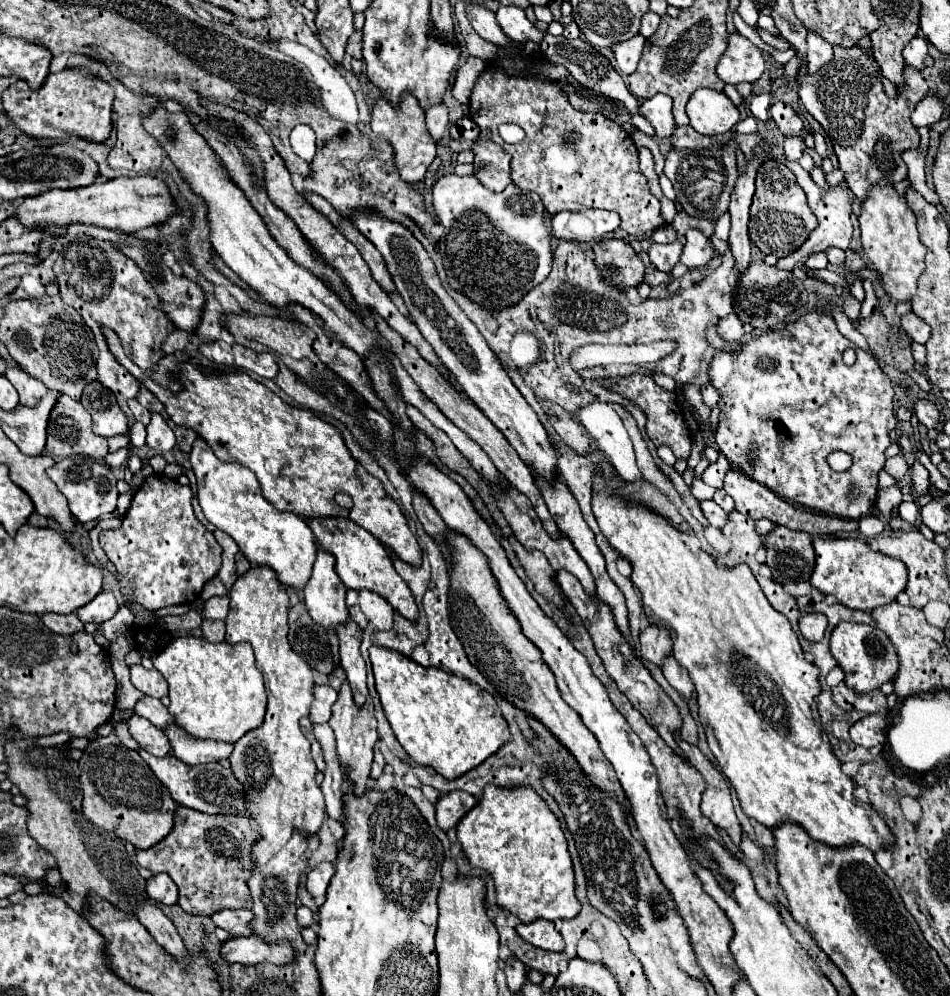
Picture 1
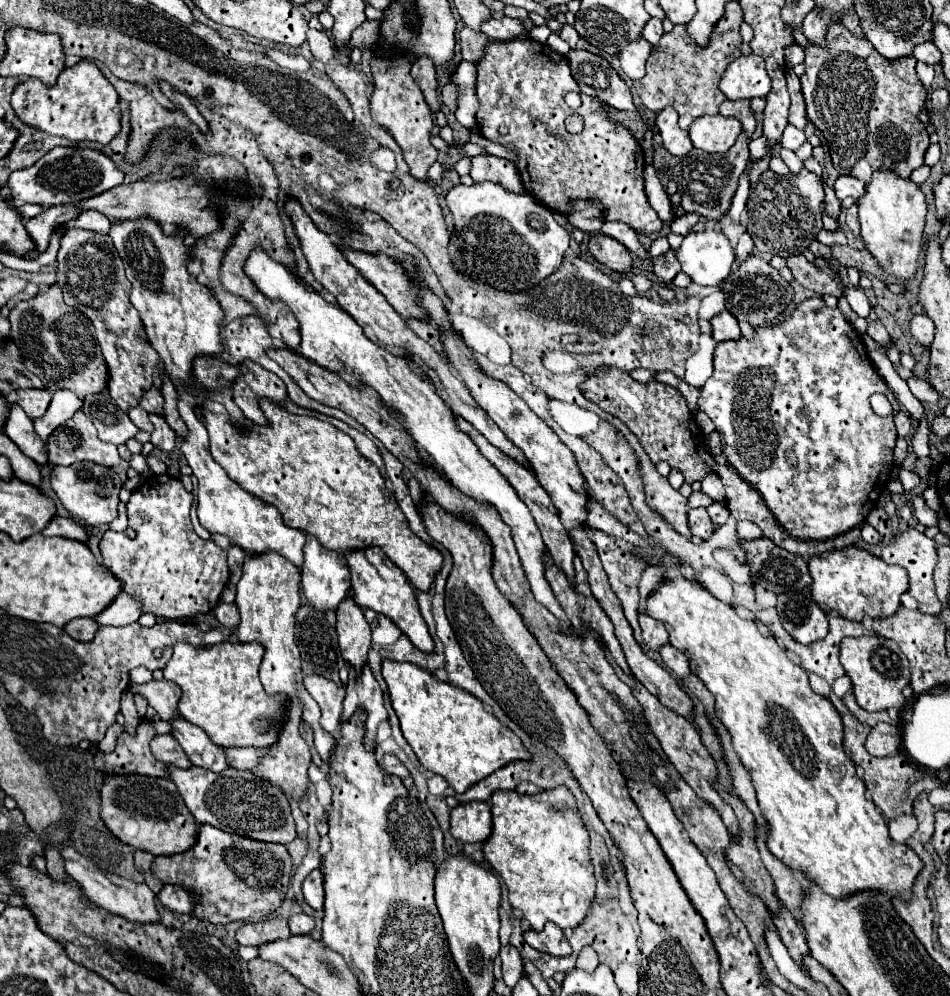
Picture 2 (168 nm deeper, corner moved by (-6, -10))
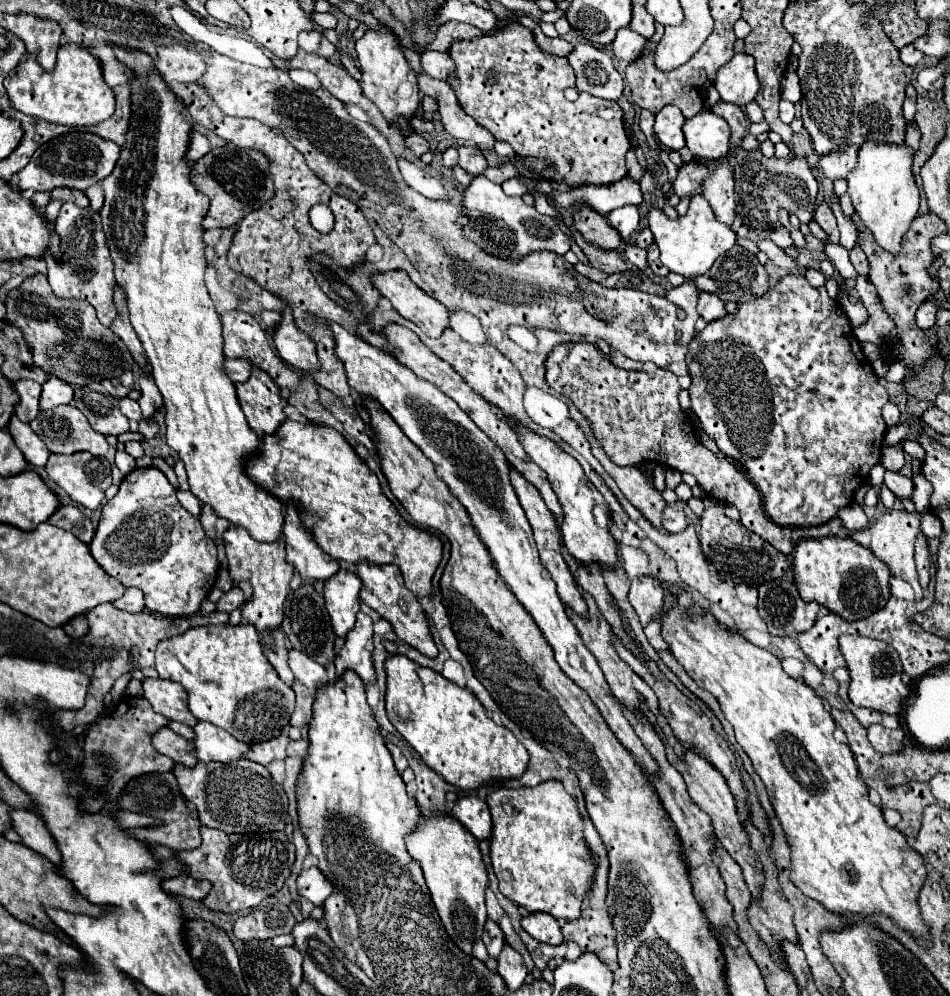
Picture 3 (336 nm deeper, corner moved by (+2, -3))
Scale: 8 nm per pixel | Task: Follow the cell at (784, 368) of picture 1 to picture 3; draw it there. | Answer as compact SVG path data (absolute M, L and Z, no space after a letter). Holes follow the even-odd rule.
M794 273L794 275L786 275L786 277L782 277L782 279L780 279L772 289L768 289L762 297L742 297L736 305L738 305L738 311L736 311L736 313L706 323L706 327L704 327L702 331L698 331L698 333L694 335L694 339L688 343L686 363L688 363L688 373L690 373L690 377L692 377L692 385L690 385L692 411L694 411L694 415L700 419L702 429L704 429L704 431L706 431L706 433L716 441L718 449L720 449L726 457L730 457L732 461L736 461L738 465L744 467L744 471L748 473L748 477L754 481L754 485L756 485L758 491L762 493L762 497L764 497L764 507L766 507L766 511L768 511L768 515L770 515L770 519L772 519L774 523L784 525L784 527L788 527L788 525L794 525L794 527L808 527L808 525L822 525L822 523L828 523L832 517L836 517L836 513L838 513L844 505L850 505L850 503L852 503L852 495L854 495L854 491L856 491L862 483L868 483L870 469L880 461L880 455L882 455L882 441L884 441L884 433L886 433L886 425L884 425L884 419L882 419L882 407L888 403L888 391L878 383L878 377L874 375L870 361L862 355L860 341L856 339L854 329L852 329L852 325L850 325L846 313L840 309L840 305L838 305L836 299L830 299L830 297L828 297L826 287L812 287L812 285L806 281L804 275L796 275L796 273Z

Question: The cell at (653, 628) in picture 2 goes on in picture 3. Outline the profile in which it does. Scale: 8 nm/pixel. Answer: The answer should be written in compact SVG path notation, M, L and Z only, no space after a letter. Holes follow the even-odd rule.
M644 575L644 577L632 581L628 599L630 599L632 607L636 609L642 625L646 625L654 617L654 613L658 613L662 601L664 601L664 593L666 591L664 591L662 583L652 575Z

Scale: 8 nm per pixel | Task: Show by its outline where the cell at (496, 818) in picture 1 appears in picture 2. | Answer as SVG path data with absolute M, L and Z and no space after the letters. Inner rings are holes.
M566 786L542 790L532 796L496 790L490 808L492 832L488 840L482 842L484 860L506 882L512 908L528 918L532 930L524 932L524 940L544 954L570 956L572 948L562 930L576 928L584 920L596 890L588 856L588 832L578 814L574 796Z

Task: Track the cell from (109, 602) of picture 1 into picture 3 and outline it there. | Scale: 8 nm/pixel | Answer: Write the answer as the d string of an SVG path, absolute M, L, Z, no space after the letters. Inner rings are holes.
M130 587L126 589L126 593L114 601L114 605L122 611L128 611L128 613L140 613L146 605L144 605L144 593L136 587Z

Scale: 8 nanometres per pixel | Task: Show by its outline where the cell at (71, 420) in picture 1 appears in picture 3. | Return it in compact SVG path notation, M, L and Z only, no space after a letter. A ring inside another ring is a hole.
M72 405L40 411L36 419L30 421L30 427L52 453L70 455L76 451L90 451L92 455L104 455L108 451L106 437L96 433L88 425L88 419Z

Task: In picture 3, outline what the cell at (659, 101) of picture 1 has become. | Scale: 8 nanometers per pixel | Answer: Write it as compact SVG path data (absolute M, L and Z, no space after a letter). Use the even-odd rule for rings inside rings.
M668 105L660 113L656 113L654 133L656 133L658 141L668 149L674 149L674 151L682 149L686 145L684 135L682 135L684 121L686 121L684 115L674 105Z

